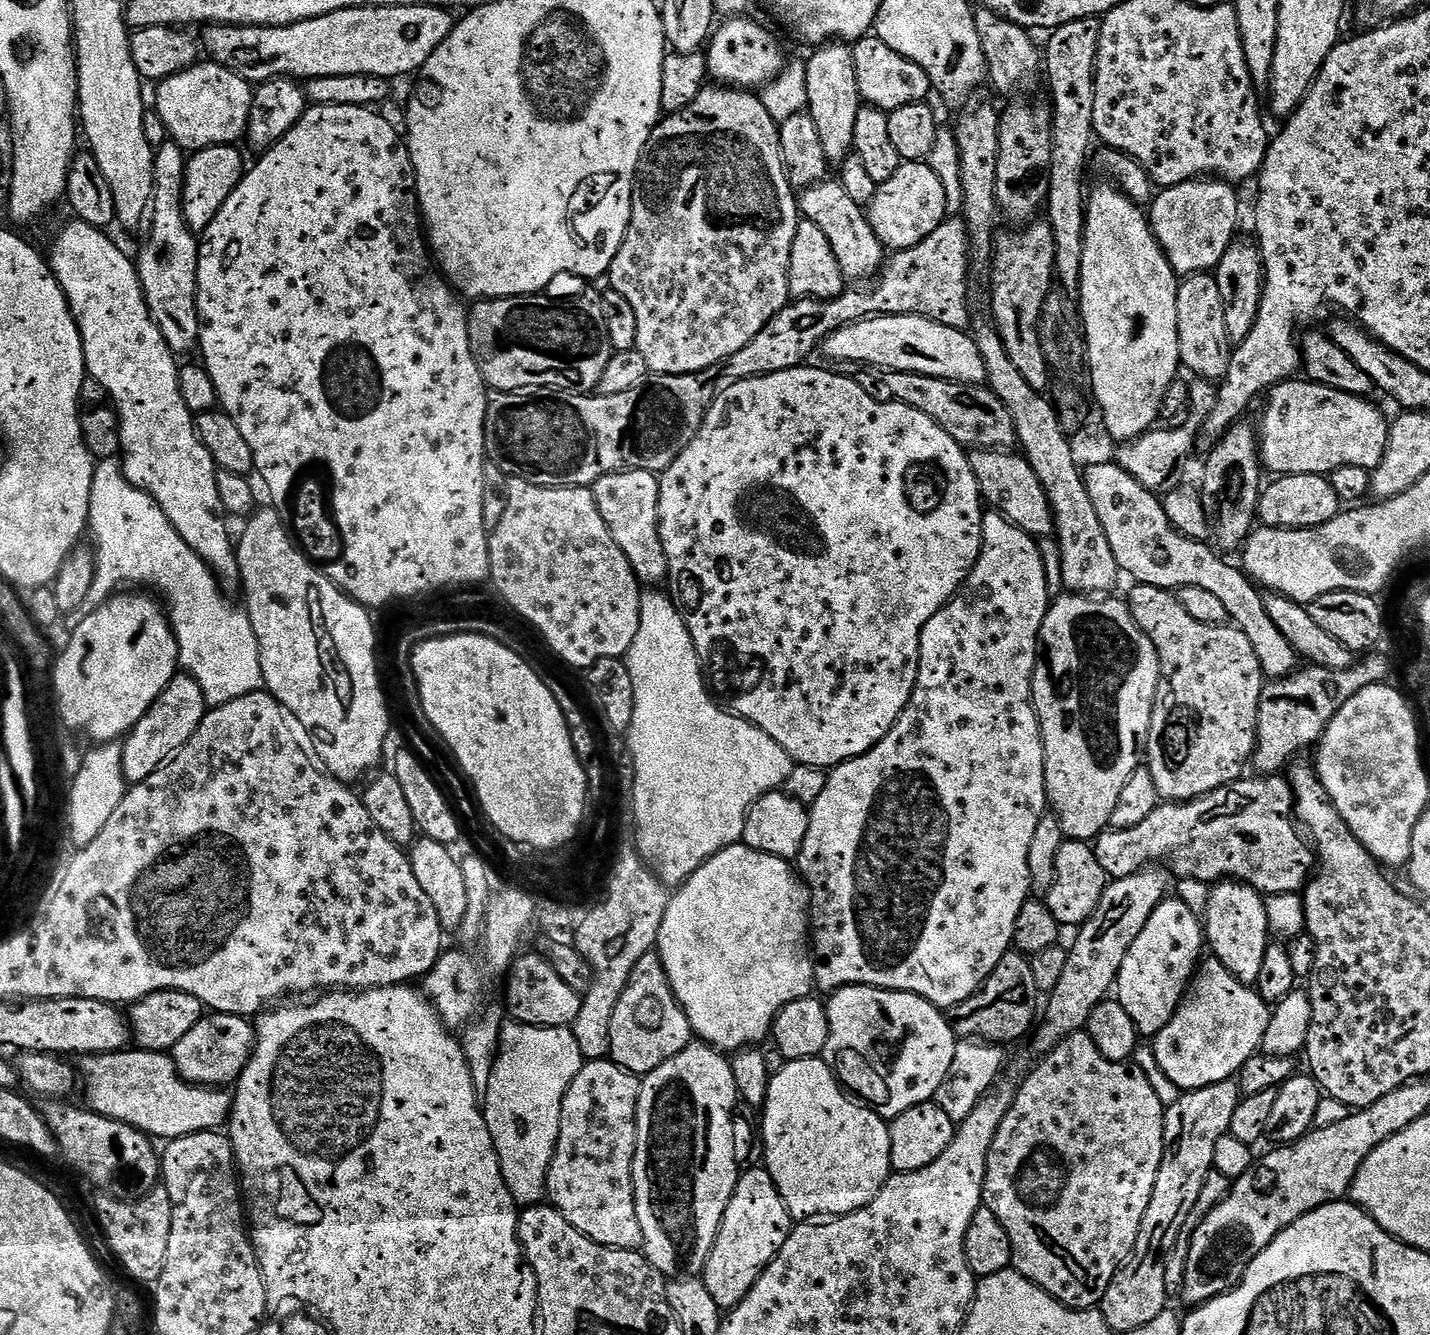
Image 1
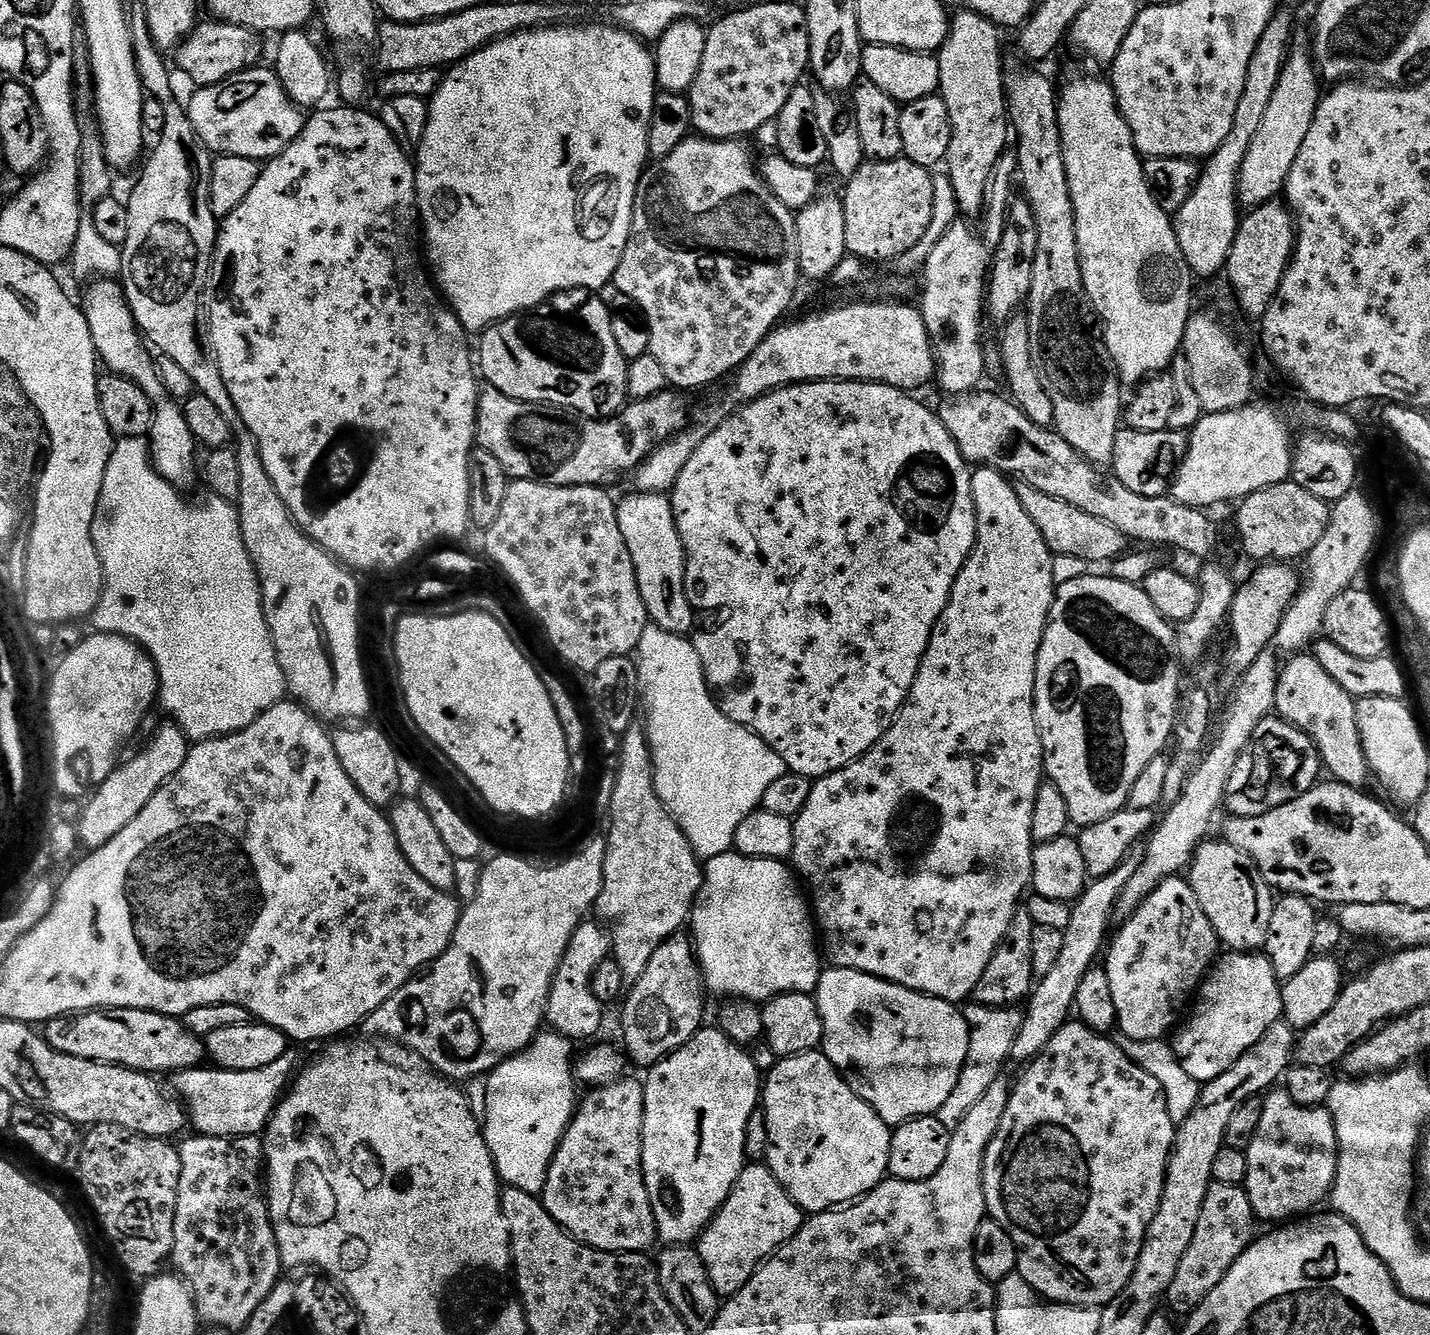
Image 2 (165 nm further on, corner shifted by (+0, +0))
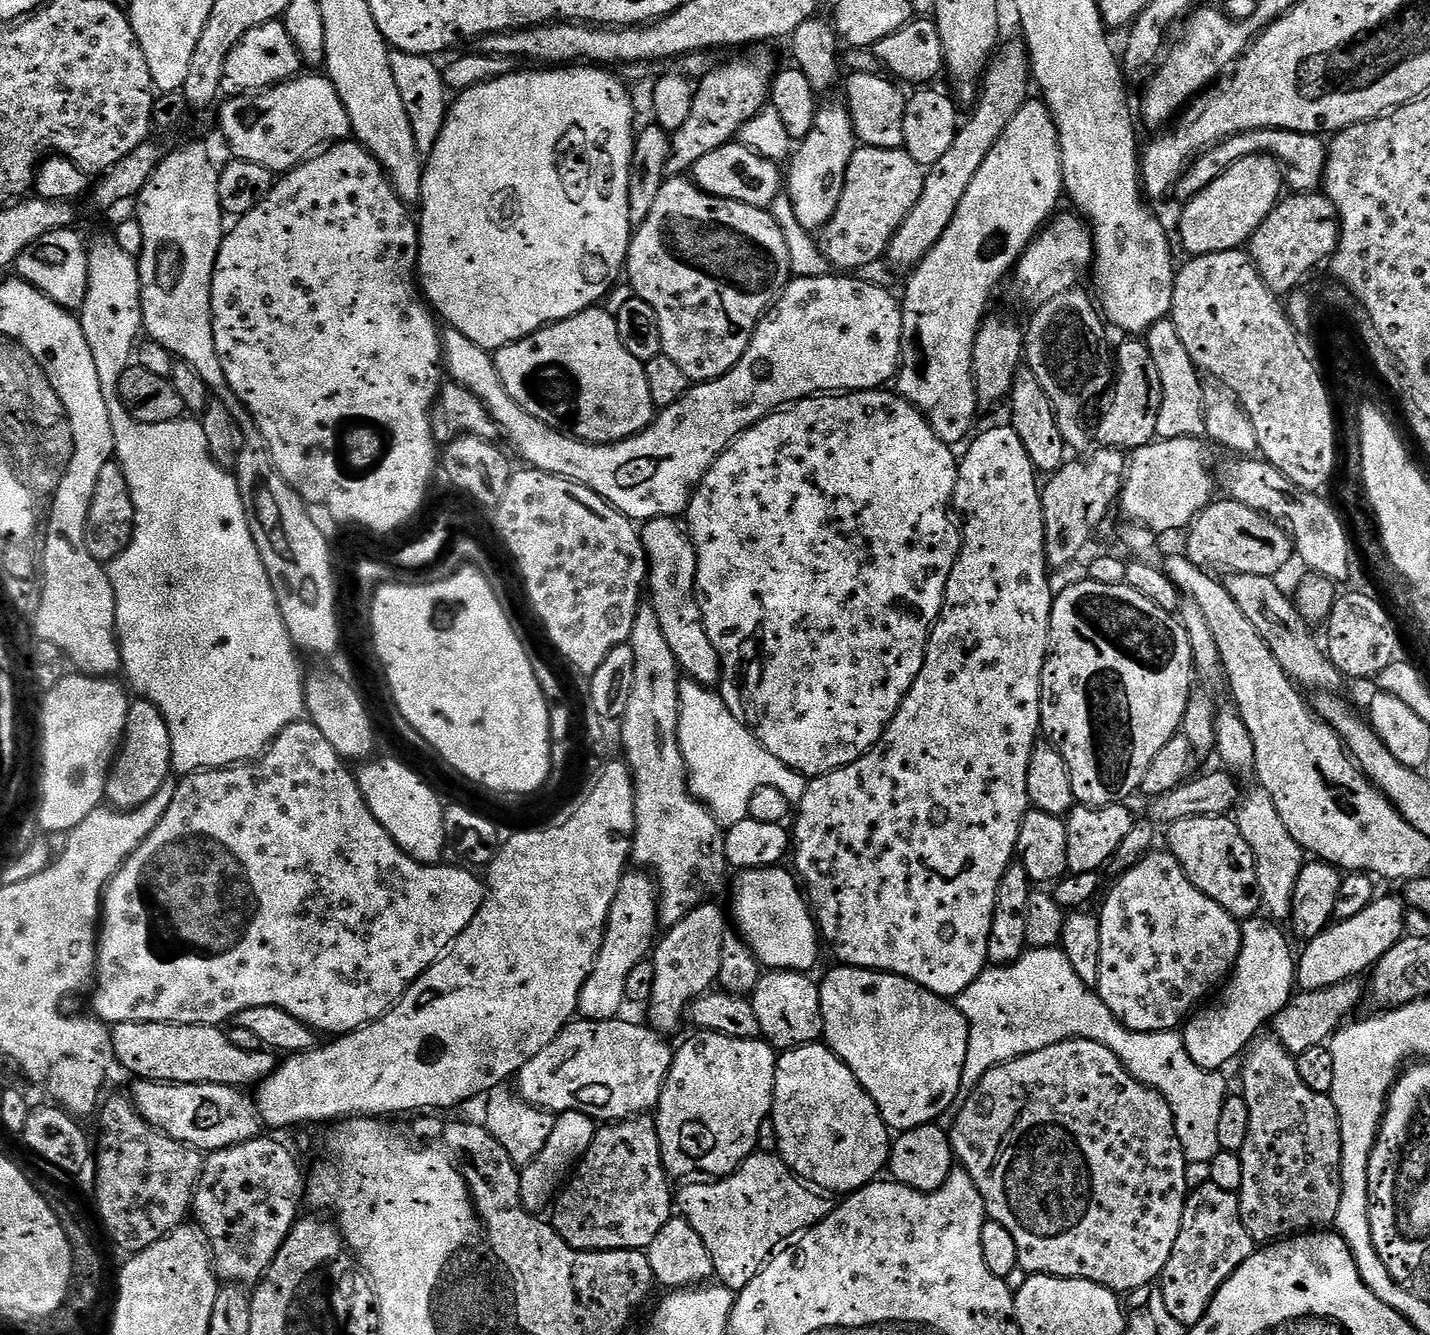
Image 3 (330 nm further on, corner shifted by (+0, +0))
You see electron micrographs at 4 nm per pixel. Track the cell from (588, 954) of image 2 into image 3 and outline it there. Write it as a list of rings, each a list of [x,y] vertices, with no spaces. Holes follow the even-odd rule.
[[[629,871],[620,879],[618,894],[614,894],[614,902],[610,906],[608,925],[604,927],[604,941],[600,946],[590,978],[586,978],[586,986],[582,986],[578,998],[578,1012],[585,1020],[615,1020],[621,1015],[620,1007],[625,1007],[626,977],[634,966],[649,959],[657,939],[658,931],[658,889],[651,875],[643,876],[640,872]]]

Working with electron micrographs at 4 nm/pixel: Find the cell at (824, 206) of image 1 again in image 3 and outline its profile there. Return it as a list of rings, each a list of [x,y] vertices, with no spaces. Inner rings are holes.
[[[739,142],[724,144],[720,149],[703,155],[692,167],[690,178],[706,194],[755,208],[771,209],[772,203],[782,194],[781,165],[754,154]]]

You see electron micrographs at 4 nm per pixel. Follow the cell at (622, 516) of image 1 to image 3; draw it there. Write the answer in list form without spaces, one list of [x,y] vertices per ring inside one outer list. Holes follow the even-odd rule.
[[[676,518],[647,521],[639,529],[640,541],[644,553],[648,556],[648,578],[646,592],[654,614],[658,614],[658,623],[662,625],[662,635],[665,636],[670,650],[674,650],[676,664],[687,679],[712,690],[720,682],[720,655],[710,642],[708,632],[704,628],[704,618],[700,614],[700,601],[696,591],[696,547],[692,545],[692,537],[682,527],[681,521]]]

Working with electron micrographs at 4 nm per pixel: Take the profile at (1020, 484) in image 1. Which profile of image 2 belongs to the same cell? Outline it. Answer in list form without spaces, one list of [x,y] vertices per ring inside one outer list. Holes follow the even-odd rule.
[[[1023,482],[1016,484],[1018,502],[1026,506],[1026,514],[1042,530],[1048,549],[1058,556],[1082,558],[1089,566],[1096,566],[1105,560],[1111,562],[1125,555],[1126,537],[1110,522],[1102,522],[1102,518],[1094,518],[1094,514],[1086,514],[1086,510],[1078,510],[1078,506],[1070,506],[1070,502],[1062,502],[1062,498],[1050,498],[1050,494],[1042,494],[1042,490],[1034,490],[1034,486]]]

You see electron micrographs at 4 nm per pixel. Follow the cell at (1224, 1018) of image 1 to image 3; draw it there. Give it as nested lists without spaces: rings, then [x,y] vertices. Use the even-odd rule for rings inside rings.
[[[1249,918],[1243,921],[1236,967],[1219,989],[1220,997],[1218,992],[1215,999],[1204,1006],[1209,1008],[1201,1007],[1183,1025],[1184,1045],[1199,1068],[1227,1069],[1227,1064],[1236,1055],[1239,1057],[1261,1035],[1260,1027],[1263,1024],[1271,1025],[1294,995],[1297,987],[1297,957],[1294,952],[1292,956],[1292,948],[1284,938],[1281,925],[1268,918],[1260,919]]]

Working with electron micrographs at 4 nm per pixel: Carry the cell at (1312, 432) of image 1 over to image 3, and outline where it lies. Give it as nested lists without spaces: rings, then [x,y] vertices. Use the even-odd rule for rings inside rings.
[[[1200,438],[1157,439],[1135,449],[1118,497],[1118,505],[1128,515],[1125,517],[1157,534],[1187,529],[1214,500],[1211,450]]]

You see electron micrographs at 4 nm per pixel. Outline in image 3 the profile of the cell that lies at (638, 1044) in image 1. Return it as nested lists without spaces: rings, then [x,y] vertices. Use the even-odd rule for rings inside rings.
[[[709,902],[686,914],[682,922],[659,937],[650,956],[654,966],[654,988],[646,1005],[647,1023],[652,1031],[661,1034],[678,1031],[692,1005],[705,995],[708,987],[716,984],[718,965],[722,962],[722,942],[726,935],[724,916],[726,920],[725,909],[723,912],[716,902]]]

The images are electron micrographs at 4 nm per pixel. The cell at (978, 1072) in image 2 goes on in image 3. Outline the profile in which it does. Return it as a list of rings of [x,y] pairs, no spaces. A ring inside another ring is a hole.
[[[1059,947],[1033,948],[1025,951],[1013,964],[989,966],[984,969],[961,996],[955,997],[954,1003],[968,1023],[968,1049],[966,1050],[966,1066],[962,1070],[961,1093],[967,1094],[975,1090],[978,1082],[990,1069],[997,1068],[1020,1056],[1034,1054],[1046,1050],[1046,1046],[1054,1046],[1067,1040],[1089,1040],[1110,1050],[1122,1062],[1122,1066],[1138,1082],[1147,1088],[1153,1088],[1170,1106],[1174,1114],[1174,1126],[1178,1134],[1178,1142],[1182,1142],[1184,1157],[1189,1165],[1207,1166],[1218,1153],[1218,1114],[1222,1114],[1224,1101],[1230,1095],[1228,1084],[1224,1081],[1225,1073],[1220,1070],[1199,1068],[1190,1058],[1184,1045],[1184,1037],[1175,1032],[1135,1032],[1127,1028],[1121,1020],[1112,1016],[1111,1010],[1102,1002],[1099,991],[1085,986],[1082,978],[1074,974],[1074,966],[1070,966],[1070,958]]]

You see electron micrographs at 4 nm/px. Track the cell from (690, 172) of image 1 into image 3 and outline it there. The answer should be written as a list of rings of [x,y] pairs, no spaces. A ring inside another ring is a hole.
[[[683,175],[665,179],[662,190],[658,190],[658,198],[654,201],[653,209],[646,216],[646,222],[633,231],[632,242],[628,246],[626,280],[627,276],[629,282],[632,283],[633,290],[636,291],[633,293],[642,302],[654,306],[654,310],[658,314],[658,322],[662,330],[662,355],[670,358],[670,362],[676,363],[690,382],[717,380],[728,373],[740,361],[742,354],[746,354],[754,330],[760,325],[769,309],[779,301],[789,280],[793,279],[790,250],[786,250],[786,238],[769,209],[746,206],[742,202],[711,196],[703,192],[691,178],[685,178]]]

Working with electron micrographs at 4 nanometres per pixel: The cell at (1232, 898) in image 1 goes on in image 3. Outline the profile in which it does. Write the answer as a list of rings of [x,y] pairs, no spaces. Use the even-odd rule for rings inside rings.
[[[1199,816],[1175,820],[1167,825],[1166,832],[1167,851],[1180,863],[1186,878],[1190,878],[1190,882],[1194,882],[1194,886],[1198,886],[1206,898],[1214,898],[1222,910],[1241,922],[1255,917],[1261,911],[1254,854],[1250,846],[1246,846],[1246,838],[1242,838],[1235,819],[1228,816]]]

